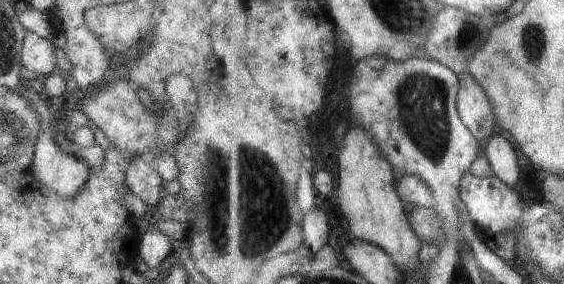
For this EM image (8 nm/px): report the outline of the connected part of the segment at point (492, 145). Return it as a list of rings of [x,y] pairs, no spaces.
[[[497,133],[486,147],[486,155],[495,169],[495,174],[511,189],[515,189],[521,177],[521,167],[519,167],[519,155],[509,140],[507,135]]]

